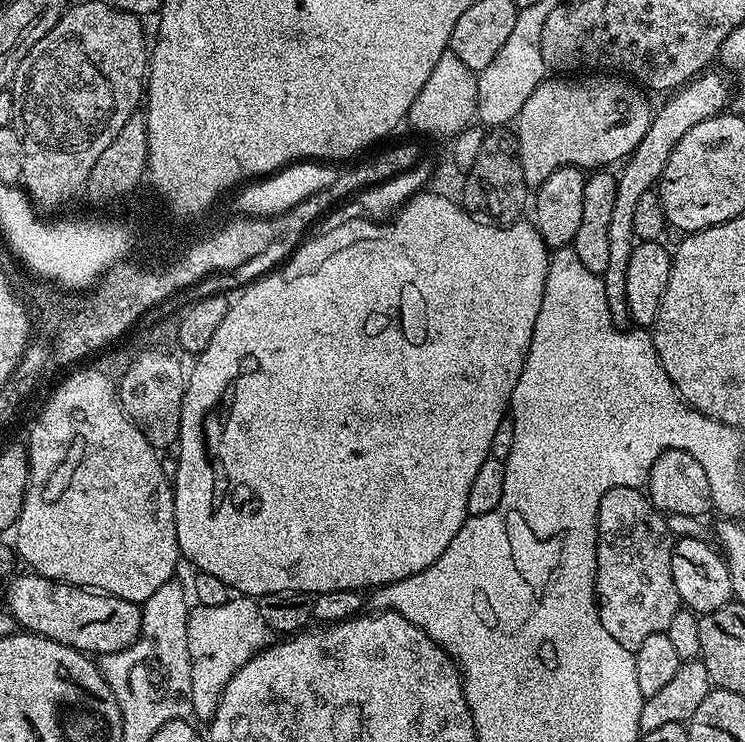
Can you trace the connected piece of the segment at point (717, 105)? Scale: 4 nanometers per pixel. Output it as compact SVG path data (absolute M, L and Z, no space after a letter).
M705 70L694 80L675 89L667 97L668 101L656 108L649 122L646 134L638 142L637 148L629 153L623 161L624 169L616 176L616 197L614 198L614 215L610 217L610 262L603 272L606 286L606 302L610 306L613 317L628 316L626 306L626 266L630 266L630 254L634 250L637 238L634 234L634 210L638 206L638 198L642 194L653 191L657 187L661 174L664 173L666 162L678 146L682 134L690 130L690 126L698 126L698 122L706 122L706 118L719 116L725 111L724 103L729 103L728 80L720 72Z

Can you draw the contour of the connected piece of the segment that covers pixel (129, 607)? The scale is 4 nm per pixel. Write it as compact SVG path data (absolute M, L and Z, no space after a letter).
M17 575L7 585L9 588L6 608L21 629L35 632L37 636L45 636L54 642L62 642L79 652L95 654L97 657L128 648L139 638L142 626L141 605L117 596L106 596L103 592L61 584L44 576L27 575Z

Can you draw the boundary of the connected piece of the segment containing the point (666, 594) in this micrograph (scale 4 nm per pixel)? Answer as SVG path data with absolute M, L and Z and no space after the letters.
M618 486L606 490L596 519L596 605L600 608L602 626L633 653L650 634L667 632L674 614L682 611L678 586L674 586L670 570L673 543L674 535L668 529L665 513L655 508L641 489Z

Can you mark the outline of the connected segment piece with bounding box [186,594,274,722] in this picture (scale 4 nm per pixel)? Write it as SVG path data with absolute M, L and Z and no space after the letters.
M236 594L233 595L230 602L224 603L223 606L196 604L189 611L188 625L186 626L186 642L190 645L190 702L192 703L192 716L197 721L211 721L218 702L230 682L230 678L234 678L234 674L238 674L238 670L242 666L246 666L246 662L250 662L259 652L269 647L273 640L274 633L270 630L270 626L266 626L266 622L262 619L260 605L253 597Z

